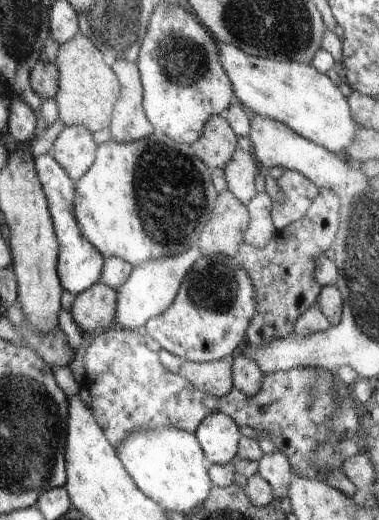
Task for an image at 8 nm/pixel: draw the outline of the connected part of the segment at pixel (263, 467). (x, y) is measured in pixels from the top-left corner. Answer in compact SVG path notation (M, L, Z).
M283 451L264 454L257 462L258 473L268 481L273 489L273 500L281 500L287 496L288 487L293 479L293 473L287 455Z

